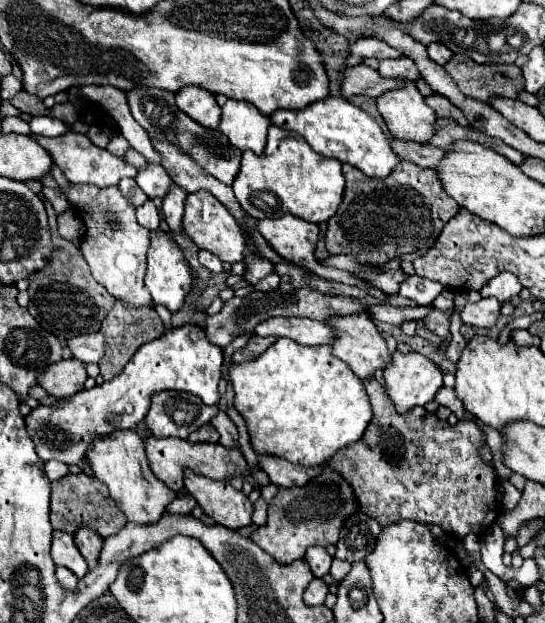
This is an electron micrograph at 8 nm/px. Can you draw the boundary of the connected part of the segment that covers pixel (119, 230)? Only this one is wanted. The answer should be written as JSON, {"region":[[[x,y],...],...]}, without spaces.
{"region":[[[71,184],[65,194],[87,226],[81,252],[91,268],[93,278],[105,286],[109,294],[127,302],[129,306],[151,306],[151,296],[143,286],[145,254],[151,244],[151,232],[137,224],[135,208],[121,196],[117,186],[97,188],[89,184]]]}

